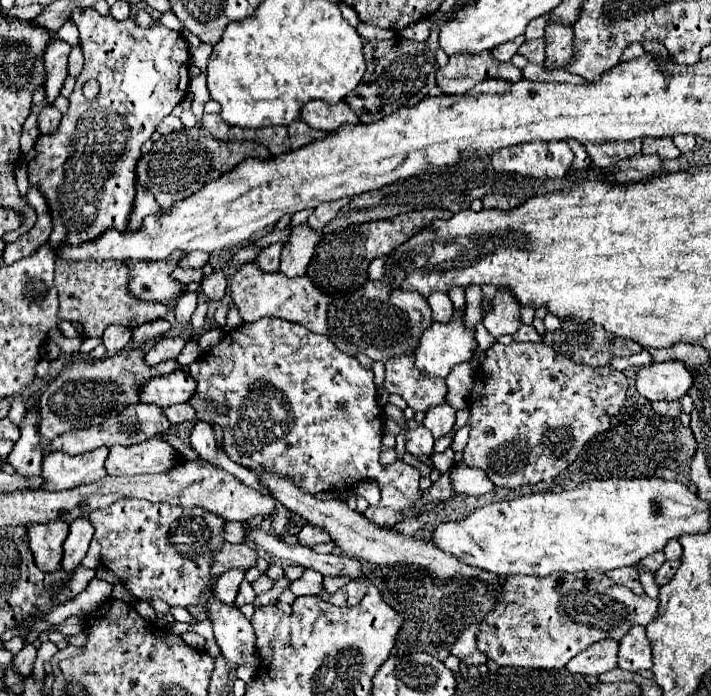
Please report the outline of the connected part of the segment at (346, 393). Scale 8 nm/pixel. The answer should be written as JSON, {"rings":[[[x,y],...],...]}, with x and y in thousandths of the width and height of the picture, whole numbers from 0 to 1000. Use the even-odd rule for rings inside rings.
{"rings":[[[391,455],[340,464],[338,470],[321,476],[304,499],[293,501],[287,510],[281,510],[281,516],[264,524],[264,530],[278,550],[264,579],[273,585],[278,602],[312,614],[312,642],[326,662],[352,674],[374,671],[385,680],[405,682],[433,708],[487,705],[504,691],[523,688],[534,700],[537,720],[529,728],[518,728],[515,743],[537,757],[554,757],[557,751],[582,743],[577,740],[582,728],[588,728],[588,740],[594,740],[619,726],[619,720],[594,723],[596,705],[588,700],[591,677],[585,671],[568,662],[554,662],[551,668],[540,671],[532,662],[540,605],[537,585],[529,573],[526,536],[506,527],[498,513],[475,504],[456,481],[444,481],[419,464],[408,464]],[[293,570],[304,582],[315,582],[321,591],[307,593],[304,585],[293,585]]]}

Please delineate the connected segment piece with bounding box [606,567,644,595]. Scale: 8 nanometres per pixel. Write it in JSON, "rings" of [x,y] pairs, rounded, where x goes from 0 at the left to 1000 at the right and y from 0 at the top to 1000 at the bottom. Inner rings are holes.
{"rings":[[[875,815],[875,818],[864,818],[864,820],[855,820],[852,823],[864,838],[872,838],[883,846],[889,846],[895,855],[903,855],[903,841],[897,835],[897,820],[895,815]]]}

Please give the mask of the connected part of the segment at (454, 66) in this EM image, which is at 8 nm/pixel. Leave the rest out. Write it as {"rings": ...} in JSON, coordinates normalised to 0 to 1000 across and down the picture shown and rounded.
{"rings":[[[681,73],[678,79],[636,79],[630,93],[613,105],[613,116],[627,136],[655,134],[684,111],[731,116],[734,102],[720,91],[700,91],[692,73]]]}

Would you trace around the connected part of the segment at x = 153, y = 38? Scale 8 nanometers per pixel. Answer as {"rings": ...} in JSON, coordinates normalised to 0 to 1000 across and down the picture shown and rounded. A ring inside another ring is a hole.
{"rings":[[[203,1],[186,7],[186,22],[183,22],[177,30],[163,30],[158,22],[143,24],[143,22],[141,22],[135,13],[129,13],[129,10],[124,10],[124,13],[107,10],[107,13],[101,16],[101,24],[98,24],[98,27],[107,33],[107,39],[110,39],[110,45],[113,45],[113,68],[115,68],[115,76],[118,76],[118,99],[115,99],[113,111],[107,114],[107,128],[104,128],[104,134],[98,136],[98,154],[96,154],[96,162],[87,168],[84,182],[82,182],[76,191],[70,191],[70,194],[56,194],[56,200],[53,200],[51,208],[48,208],[48,228],[39,234],[39,260],[42,260],[42,269],[51,269],[51,272],[65,283],[68,297],[70,297],[73,323],[76,323],[76,329],[73,329],[73,335],[70,335],[70,352],[73,352],[73,355],[79,355],[79,352],[84,352],[84,349],[110,352],[110,349],[135,343],[143,332],[149,332],[149,329],[155,329],[155,326],[163,326],[166,332],[177,332],[177,329],[180,329],[180,315],[183,315],[183,303],[186,303],[186,297],[188,297],[188,280],[191,280],[191,249],[188,249],[188,243],[191,243],[191,234],[194,234],[194,228],[197,228],[197,211],[203,208],[203,203],[208,203],[208,200],[214,197],[214,191],[219,188],[222,177],[225,177],[233,165],[239,165],[239,159],[264,136],[264,85],[267,85],[264,62],[262,62],[262,56],[256,53],[253,45],[242,45],[242,42],[231,39],[231,36],[222,30],[222,27],[225,27],[222,16],[205,10]],[[197,13],[208,16],[208,19],[219,27],[219,33],[217,33],[211,42],[197,42],[197,39],[191,36],[191,19],[194,19]],[[127,114],[135,114],[138,122],[141,122],[141,131],[138,131],[138,136],[135,136],[132,142],[121,142],[118,134],[115,134],[118,122],[121,122]]]}

